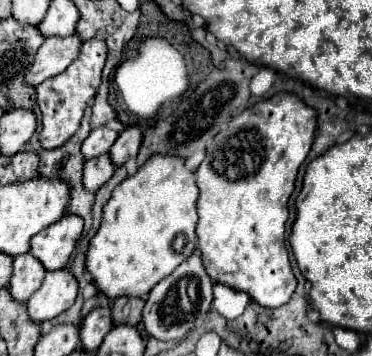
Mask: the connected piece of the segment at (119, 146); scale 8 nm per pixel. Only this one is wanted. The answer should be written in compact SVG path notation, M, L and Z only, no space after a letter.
M139 126L125 128L109 150L109 156L113 158L113 164L121 166L121 164L127 162L127 158L135 158L139 148L141 148L141 140L143 140L143 132L141 132Z

